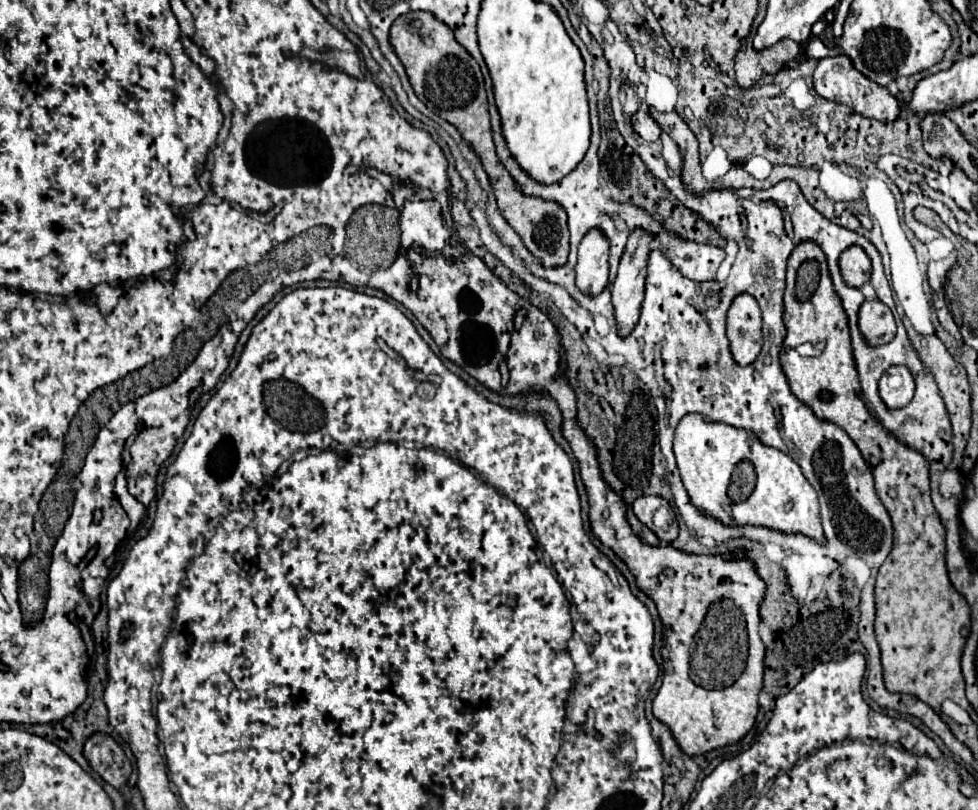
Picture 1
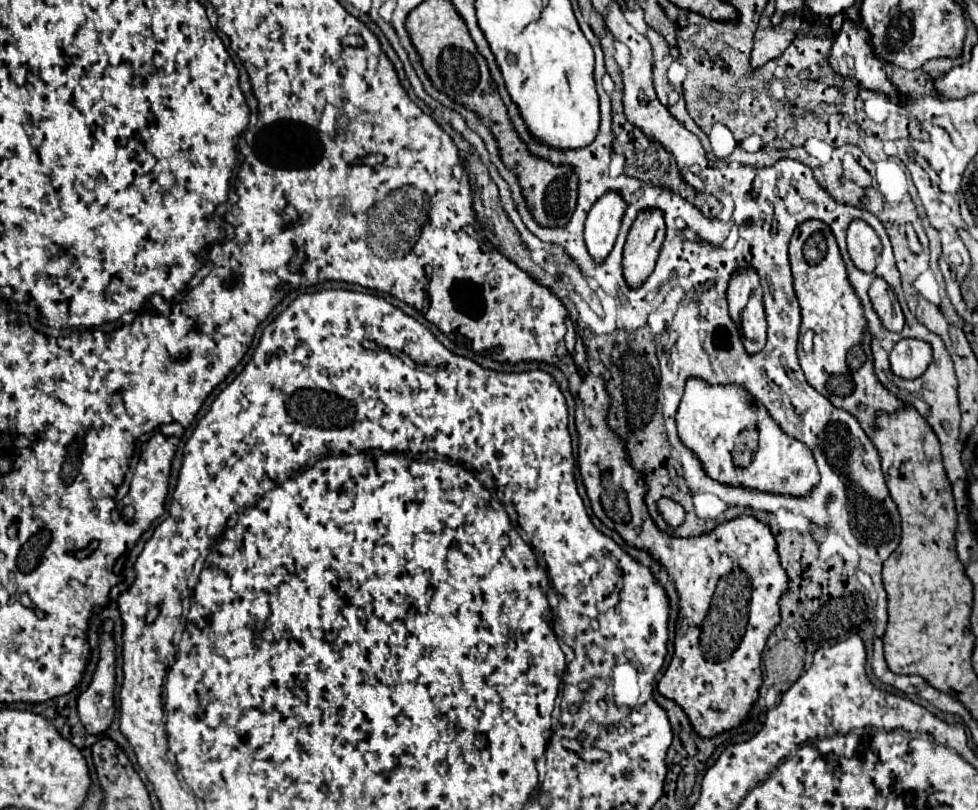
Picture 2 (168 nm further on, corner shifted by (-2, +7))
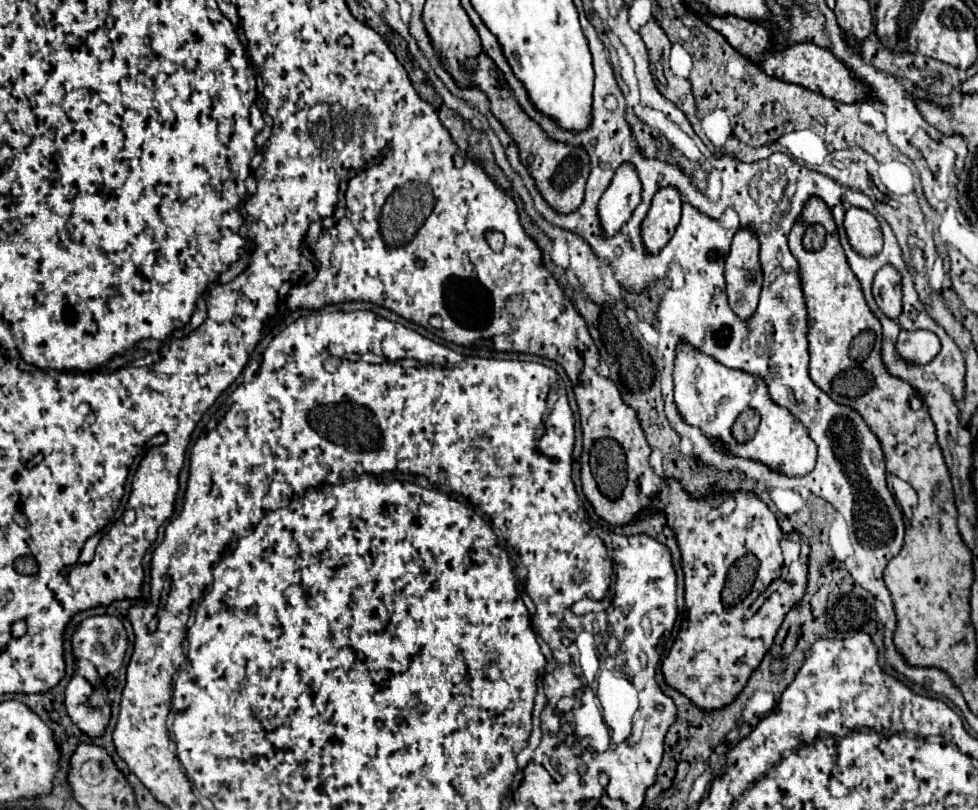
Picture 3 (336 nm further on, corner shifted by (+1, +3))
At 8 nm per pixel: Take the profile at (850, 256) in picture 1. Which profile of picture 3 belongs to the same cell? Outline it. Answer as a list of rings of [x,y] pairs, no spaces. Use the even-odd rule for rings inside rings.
[[[852,207],[846,211],[844,227],[848,233],[848,239],[852,247],[864,255],[872,257],[882,247],[882,229],[876,221],[876,217],[870,211],[864,211],[860,207]]]

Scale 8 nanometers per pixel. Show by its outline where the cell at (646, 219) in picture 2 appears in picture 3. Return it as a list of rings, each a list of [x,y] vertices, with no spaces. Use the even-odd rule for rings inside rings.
[[[662,187],[642,223],[642,239],[650,253],[658,253],[674,235],[682,215],[682,195],[676,187]]]

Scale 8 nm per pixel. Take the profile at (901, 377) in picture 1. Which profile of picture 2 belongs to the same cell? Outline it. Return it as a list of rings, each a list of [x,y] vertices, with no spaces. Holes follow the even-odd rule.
[[[901,339],[891,351],[891,371],[901,379],[917,379],[931,363],[931,347],[919,339]]]

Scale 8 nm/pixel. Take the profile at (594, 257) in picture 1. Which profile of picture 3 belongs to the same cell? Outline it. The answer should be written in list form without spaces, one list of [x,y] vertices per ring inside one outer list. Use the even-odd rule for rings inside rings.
[[[622,163],[600,199],[598,215],[606,235],[614,235],[630,219],[632,211],[638,207],[642,195],[640,179],[632,163]]]

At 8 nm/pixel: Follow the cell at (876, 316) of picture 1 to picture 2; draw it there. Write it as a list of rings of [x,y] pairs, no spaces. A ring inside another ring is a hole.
[[[881,277],[873,279],[873,283],[869,287],[869,297],[873,303],[873,311],[879,315],[883,327],[887,327],[887,331],[893,331],[893,333],[901,331],[903,323],[905,323],[903,311],[899,307],[899,301],[897,301],[893,289]]]

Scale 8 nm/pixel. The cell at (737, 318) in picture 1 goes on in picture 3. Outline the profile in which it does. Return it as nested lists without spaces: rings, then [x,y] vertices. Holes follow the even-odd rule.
[[[740,227],[732,239],[724,275],[730,307],[744,319],[756,311],[762,289],[762,267],[758,251],[760,243],[756,233],[748,227]]]

